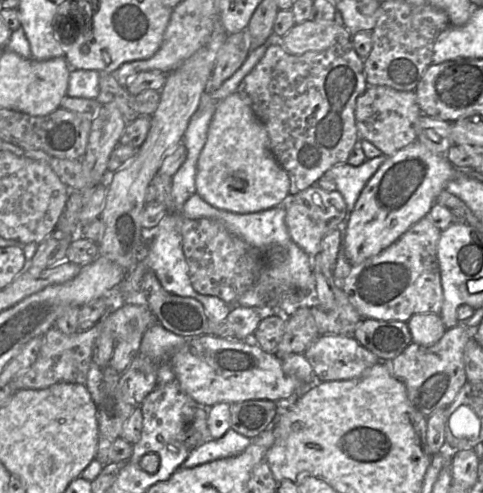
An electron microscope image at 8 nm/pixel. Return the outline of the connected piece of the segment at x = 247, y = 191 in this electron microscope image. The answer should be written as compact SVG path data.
M238 92L225 98L212 117L197 161L195 185L196 193L207 203L234 213L258 212L286 203L289 176L271 151L264 124Z

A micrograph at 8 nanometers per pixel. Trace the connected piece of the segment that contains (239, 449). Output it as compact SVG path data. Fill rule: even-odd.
M229 429L226 434L217 439L192 448L182 468L194 468L196 466L219 459L240 455L250 445L251 439Z

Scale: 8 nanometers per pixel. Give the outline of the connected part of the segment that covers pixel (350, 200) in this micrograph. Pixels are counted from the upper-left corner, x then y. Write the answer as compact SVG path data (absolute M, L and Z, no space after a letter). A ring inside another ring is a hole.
M382 154L381 156L375 157L373 159L366 159L366 161L360 166L351 166L348 163L338 164L330 168L329 170L327 170L323 175L324 178L331 178L335 182L337 187L336 190L338 190L341 193L346 203L346 208L347 208L346 223L342 228L342 232L347 224L349 214L352 212L352 210L355 207L355 204L357 202L357 199L359 198L361 191L368 183L370 178L376 173L379 167L385 162L386 159L387 159L387 156Z

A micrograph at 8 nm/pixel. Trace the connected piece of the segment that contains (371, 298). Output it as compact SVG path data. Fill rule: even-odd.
M425 216L381 253L351 266L349 274L340 284L362 318L407 322L415 314L440 315L443 289L437 245L441 232Z

